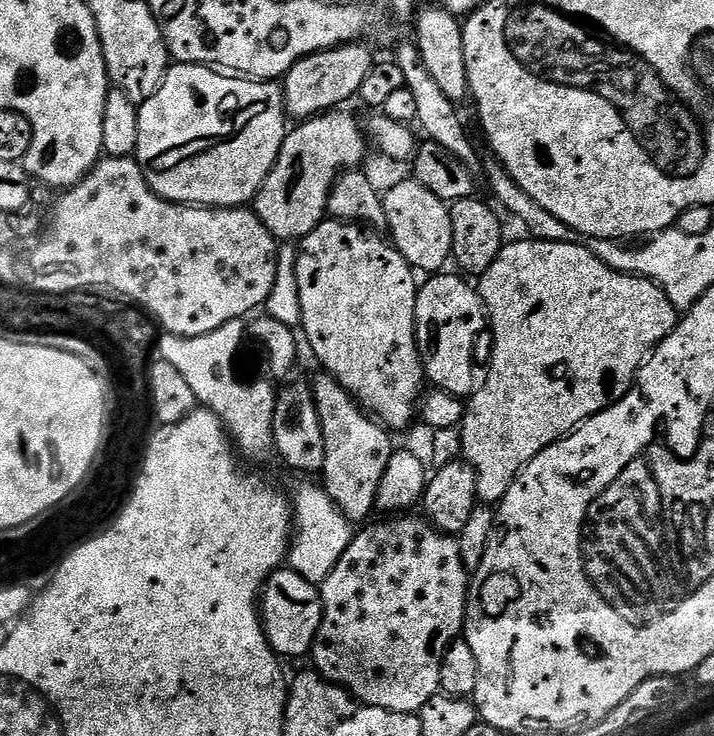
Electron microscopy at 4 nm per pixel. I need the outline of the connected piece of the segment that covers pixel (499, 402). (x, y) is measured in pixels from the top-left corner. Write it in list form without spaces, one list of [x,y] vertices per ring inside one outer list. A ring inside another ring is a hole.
[[[523,238],[524,240],[516,240],[505,243],[500,249],[498,258],[494,258],[494,262],[490,262],[490,266],[485,272],[479,273],[478,280],[478,291],[480,293],[480,299],[484,302],[484,311],[486,313],[487,323],[490,325],[490,332],[492,328],[492,361],[488,364],[488,377],[484,380],[484,385],[477,387],[473,391],[470,399],[467,401],[464,410],[464,419],[460,421],[458,429],[461,436],[462,456],[467,464],[472,467],[474,474],[476,475],[476,494],[477,497],[485,505],[496,506],[499,505],[501,498],[506,494],[506,490],[510,490],[513,480],[520,475],[520,471],[526,467],[532,459],[537,456],[539,452],[543,450],[544,444],[556,437],[557,433],[564,432],[565,428],[571,428],[572,424],[576,423],[582,416],[588,415],[590,412],[595,412],[598,408],[604,407],[604,404],[611,406],[608,400],[612,399],[612,396],[622,388],[623,383],[627,383],[628,376],[632,375],[632,370],[636,366],[636,361],[642,359],[644,356],[648,356],[651,353],[653,347],[660,343],[669,336],[676,328],[678,323],[678,309],[676,309],[670,302],[670,298],[666,298],[666,294],[659,286],[654,283],[653,280],[648,280],[644,276],[631,276],[628,272],[616,272],[610,266],[606,266],[606,262],[602,262],[602,258],[598,258],[594,254],[590,254],[590,250],[586,250],[586,246],[581,244],[571,244],[570,242],[550,242],[549,240],[537,240],[535,238]]]

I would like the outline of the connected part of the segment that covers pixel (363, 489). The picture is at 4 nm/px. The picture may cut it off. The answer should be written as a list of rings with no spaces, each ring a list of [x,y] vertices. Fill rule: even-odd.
[[[319,375],[310,380],[310,387],[316,399],[318,418],[322,422],[325,450],[322,487],[349,522],[367,521],[367,516],[376,506],[376,492],[383,471],[394,451],[392,440],[388,437],[391,435],[389,429],[365,412],[335,378]]]

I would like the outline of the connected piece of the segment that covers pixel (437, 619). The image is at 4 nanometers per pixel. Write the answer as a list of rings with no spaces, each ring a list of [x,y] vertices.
[[[396,514],[391,518],[393,520],[384,520],[381,524],[369,523],[367,526],[369,528],[364,528],[353,535],[352,541],[348,543],[347,550],[342,554],[342,558],[338,558],[338,562],[334,566],[334,570],[330,570],[330,574],[325,578],[323,584],[319,585],[320,590],[320,601],[324,609],[322,610],[322,620],[318,626],[318,634],[314,638],[312,643],[312,650],[310,653],[310,660],[313,660],[315,671],[319,672],[329,684],[336,684],[339,688],[344,689],[353,700],[368,705],[369,708],[385,708],[391,712],[411,712],[413,714],[419,713],[422,706],[426,706],[426,702],[430,702],[432,696],[437,695],[440,692],[440,655],[444,653],[444,649],[452,643],[453,640],[457,639],[461,635],[462,629],[464,627],[464,607],[468,601],[468,585],[470,583],[470,572],[469,569],[465,568],[462,562],[462,556],[460,554],[460,542],[455,535],[449,534],[447,532],[439,532],[436,528],[433,528],[431,523],[427,519],[421,518],[419,515],[410,516],[412,514]]]

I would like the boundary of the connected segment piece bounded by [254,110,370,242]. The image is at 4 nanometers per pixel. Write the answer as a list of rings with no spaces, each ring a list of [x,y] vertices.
[[[331,110],[323,114],[315,115],[311,119],[305,119],[297,123],[297,128],[287,133],[284,144],[280,148],[278,158],[270,170],[270,174],[264,179],[264,184],[257,192],[254,201],[254,211],[257,218],[264,223],[266,230],[277,241],[293,240],[299,242],[309,236],[325,219],[328,212],[328,196],[332,193],[332,186],[341,172],[356,170],[361,167],[364,155],[370,151],[369,141],[366,139],[365,129],[361,121],[358,122],[348,110]]]

